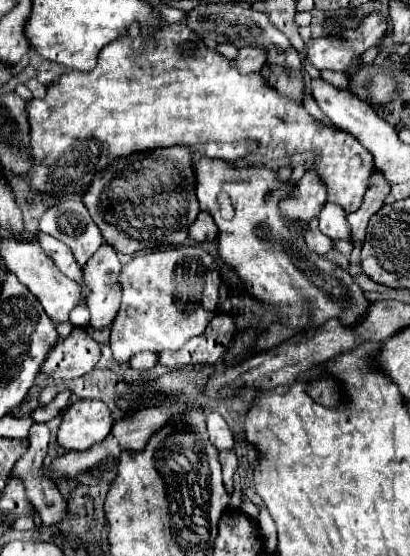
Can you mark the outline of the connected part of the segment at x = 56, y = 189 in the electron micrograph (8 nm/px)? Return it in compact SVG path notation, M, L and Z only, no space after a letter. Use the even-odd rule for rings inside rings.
M132 24L128 28L128 34L124 38L118 38L114 40L112 44L108 44L100 54L98 54L98 66L90 72L68 72L64 74L58 82L50 84L48 90L46 90L46 96L44 98L32 98L28 104L26 104L26 112L28 112L28 122L30 122L30 162L32 162L32 168L24 174L24 180L28 182L28 186L36 192L42 192L42 194L50 194L52 198L70 198L74 194L84 194L86 192L86 186L90 186L94 174L102 172L112 160L116 158L122 158L122 156L128 156L128 154L134 154L134 152L142 152L142 150L152 150L152 148L168 148L168 146L186 146L190 150L198 150L202 148L204 144L208 142L238 142L238 140L258 140L260 142L260 148L256 150L256 156L254 156L254 162L264 162L264 160L274 160L274 158L284 158L284 156L294 156L298 152L315 151L317 153L316 162L314 166L318 166L320 170L320 176L328 188L328 202L332 204L340 204L348 214L350 212L356 212L362 204L362 196L368 188L368 178L370 174L374 172L374 160L372 160L372 154L360 146L358 140L354 140L354 136L338 130L338 128L328 128L320 122L316 122L306 110L302 104L296 104L294 100L286 98L286 96L280 96L276 90L272 90L266 80L254 72L254 74L240 74L232 64L230 60L222 58L220 54L216 54L214 50L208 50L202 40L196 36L196 32L192 32L188 26L162 26L162 30L156 32L154 40L150 42L150 46L146 48L144 54L140 56L134 56L132 54L132 40L134 36L138 36L138 26Z

